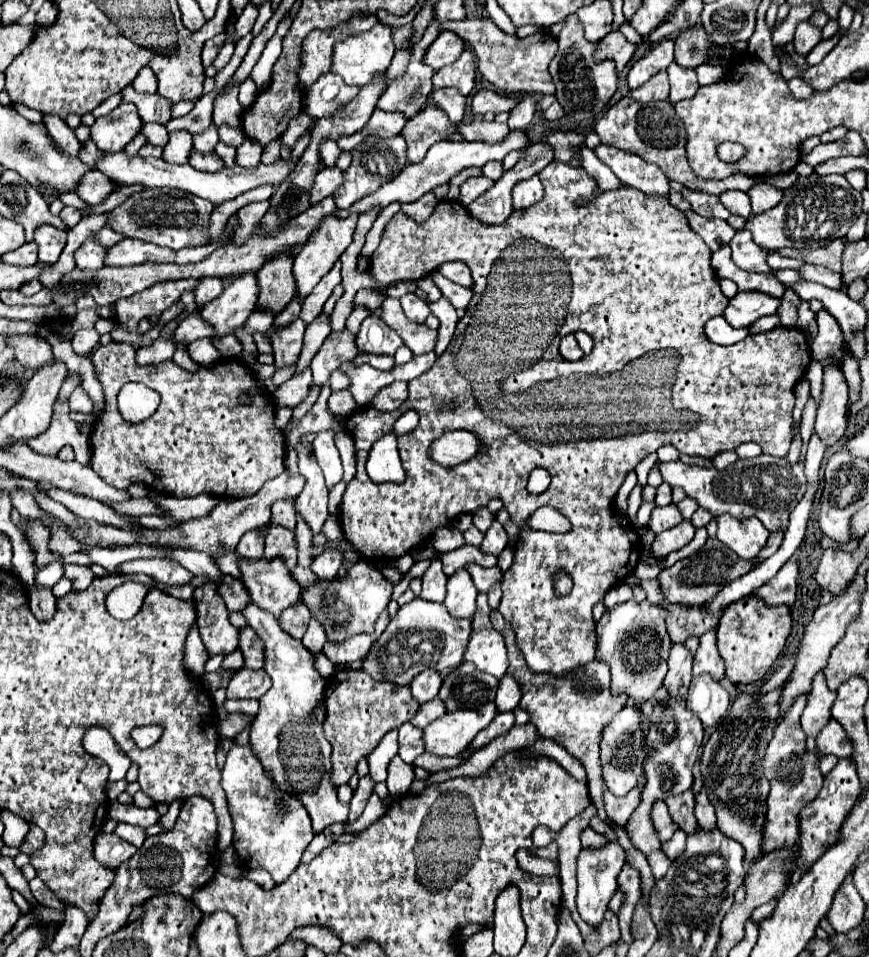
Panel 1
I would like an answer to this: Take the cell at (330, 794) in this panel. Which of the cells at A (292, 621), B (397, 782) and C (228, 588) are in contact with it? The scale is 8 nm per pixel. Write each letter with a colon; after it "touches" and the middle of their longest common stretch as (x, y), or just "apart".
A: touches (286, 631)
B: apart
C: touches (245, 606)

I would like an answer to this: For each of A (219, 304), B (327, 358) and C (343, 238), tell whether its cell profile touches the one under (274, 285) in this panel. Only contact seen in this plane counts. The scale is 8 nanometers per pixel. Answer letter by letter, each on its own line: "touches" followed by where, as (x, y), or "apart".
A: touches (259, 289)
B: apart
C: touches (293, 276)

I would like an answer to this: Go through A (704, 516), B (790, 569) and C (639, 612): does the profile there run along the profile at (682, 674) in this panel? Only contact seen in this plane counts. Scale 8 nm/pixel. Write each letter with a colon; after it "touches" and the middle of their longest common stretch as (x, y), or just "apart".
A: apart
B: apart
C: touches (667, 666)

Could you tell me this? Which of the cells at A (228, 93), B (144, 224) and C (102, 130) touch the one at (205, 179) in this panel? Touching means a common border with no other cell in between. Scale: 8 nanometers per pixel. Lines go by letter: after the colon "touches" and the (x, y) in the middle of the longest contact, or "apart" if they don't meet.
A: apart
B: touches (184, 191)
C: touches (112, 152)

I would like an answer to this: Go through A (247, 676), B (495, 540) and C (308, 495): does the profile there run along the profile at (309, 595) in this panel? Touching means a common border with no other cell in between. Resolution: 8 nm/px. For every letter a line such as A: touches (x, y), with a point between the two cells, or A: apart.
A: apart
B: apart
C: apart

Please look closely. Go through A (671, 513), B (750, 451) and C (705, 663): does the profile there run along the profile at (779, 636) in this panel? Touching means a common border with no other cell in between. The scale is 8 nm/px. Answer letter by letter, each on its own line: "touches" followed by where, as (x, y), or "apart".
A: apart
B: apart
C: touches (718, 652)

